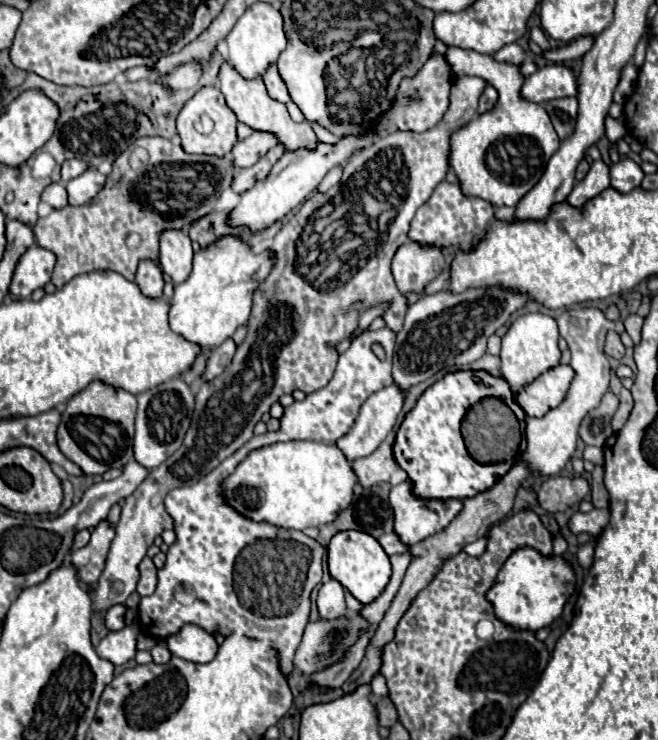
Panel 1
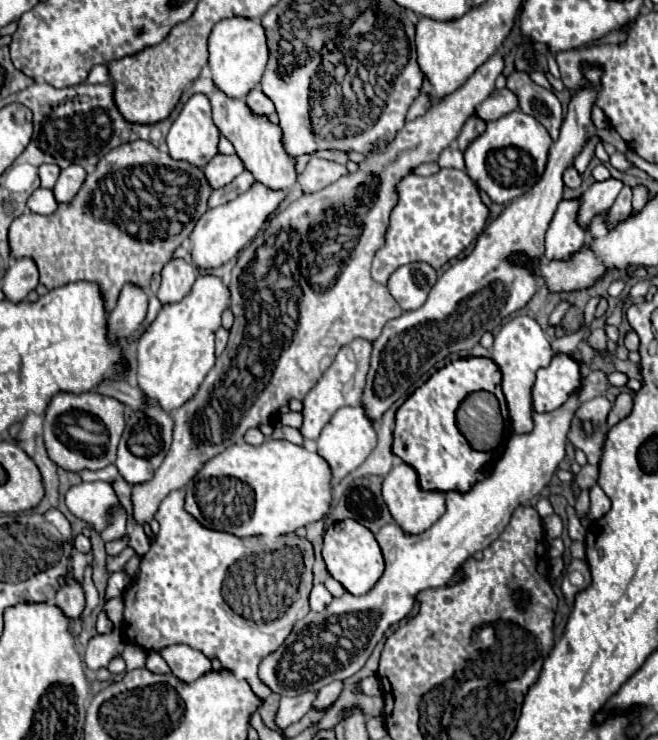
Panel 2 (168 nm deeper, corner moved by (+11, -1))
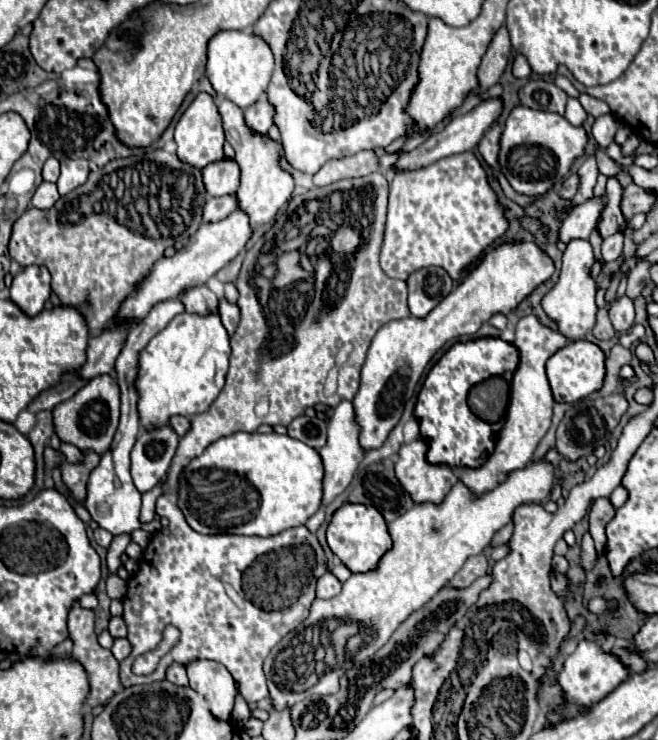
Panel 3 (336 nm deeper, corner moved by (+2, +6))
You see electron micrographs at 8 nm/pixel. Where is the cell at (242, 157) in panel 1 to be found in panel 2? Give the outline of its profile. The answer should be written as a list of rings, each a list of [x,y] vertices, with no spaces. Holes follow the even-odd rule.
[[[217,154],[207,166],[205,166],[205,178],[209,182],[209,186],[213,190],[217,188],[223,188],[227,184],[231,184],[241,172],[241,160],[237,160],[237,154],[233,156],[223,156],[223,154]]]

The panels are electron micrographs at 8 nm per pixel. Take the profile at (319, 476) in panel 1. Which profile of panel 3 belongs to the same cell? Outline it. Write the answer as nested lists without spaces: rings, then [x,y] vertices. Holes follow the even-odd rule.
[[[234,433],[212,443],[180,475],[178,505],[198,533],[268,537],[304,525],[322,505],[322,457],[310,445],[278,433]]]

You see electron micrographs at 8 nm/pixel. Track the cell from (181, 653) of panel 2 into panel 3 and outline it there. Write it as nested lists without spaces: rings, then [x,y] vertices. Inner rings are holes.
[[[190,661],[186,665],[190,687],[204,695],[212,715],[218,719],[230,719],[234,707],[234,679],[224,665],[218,661]]]

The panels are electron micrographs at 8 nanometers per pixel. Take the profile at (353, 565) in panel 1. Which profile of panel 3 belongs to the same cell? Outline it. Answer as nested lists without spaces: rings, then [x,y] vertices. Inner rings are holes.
[[[344,503],[334,515],[328,525],[328,545],[334,555],[352,571],[352,573],[368,573],[378,567],[378,561],[384,553],[390,551],[392,539],[388,535],[384,517],[372,505],[354,505]]]

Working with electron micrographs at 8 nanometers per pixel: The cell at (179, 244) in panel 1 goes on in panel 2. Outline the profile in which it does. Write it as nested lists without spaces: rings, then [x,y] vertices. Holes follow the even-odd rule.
[[[171,260],[169,264],[165,264],[161,274],[163,280],[157,292],[161,304],[175,304],[183,300],[191,292],[193,282],[199,276],[197,268],[193,268],[187,260]]]

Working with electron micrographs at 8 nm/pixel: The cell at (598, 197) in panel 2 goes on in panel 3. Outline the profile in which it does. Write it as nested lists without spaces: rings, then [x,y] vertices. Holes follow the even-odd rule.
[[[592,197],[572,209],[572,213],[564,219],[558,239],[568,243],[570,239],[586,239],[596,229],[596,223],[606,207],[606,197]]]

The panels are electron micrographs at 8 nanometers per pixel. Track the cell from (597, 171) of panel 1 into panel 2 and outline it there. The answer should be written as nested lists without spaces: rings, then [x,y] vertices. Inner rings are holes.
[[[579,200],[559,202],[545,234],[545,260],[571,260],[571,256],[583,248],[587,232],[577,228],[577,204]]]

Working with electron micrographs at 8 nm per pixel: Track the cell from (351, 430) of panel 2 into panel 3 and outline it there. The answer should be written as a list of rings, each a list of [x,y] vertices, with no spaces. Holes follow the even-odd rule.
[[[340,401],[340,405],[332,409],[332,415],[330,415],[330,421],[328,421],[328,441],[320,449],[320,457],[324,461],[324,471],[326,471],[326,475],[324,475],[324,501],[322,501],[322,507],[306,521],[306,527],[312,533],[316,533],[316,529],[324,521],[324,505],[328,505],[338,493],[342,493],[350,485],[360,461],[364,459],[366,451],[362,449],[362,445],[358,441],[358,433],[360,433],[360,429],[358,429],[358,421],[354,417],[352,401]]]

